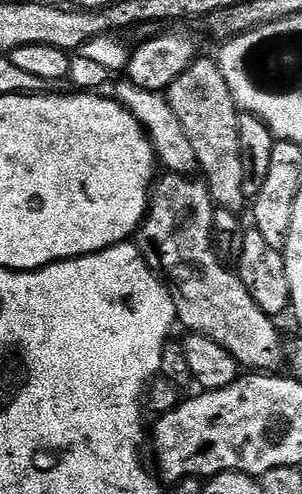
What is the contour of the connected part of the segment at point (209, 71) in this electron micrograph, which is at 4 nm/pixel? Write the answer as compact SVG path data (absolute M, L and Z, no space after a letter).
M205 55L195 58L184 75L180 75L178 79L170 84L164 96L169 106L172 107L172 111L175 112L176 119L180 120L180 125L184 127L184 133L192 149L196 151L198 165L203 180L206 182L206 186L209 187L210 197L213 198L219 208L237 213L241 212L241 208L248 201L244 195L243 159L240 155L239 119L241 114L231 89L228 87L227 80L224 79L223 72L219 69L217 60L212 57L208 59Z

